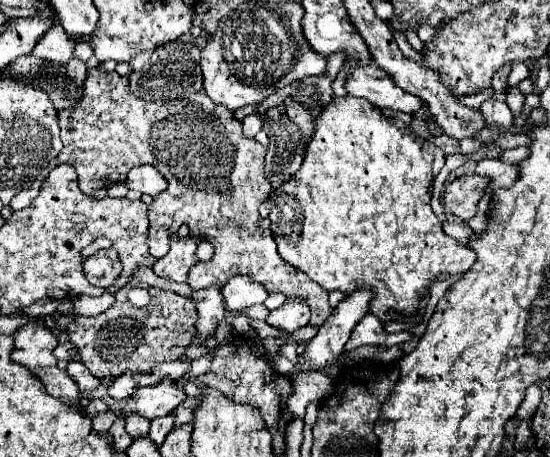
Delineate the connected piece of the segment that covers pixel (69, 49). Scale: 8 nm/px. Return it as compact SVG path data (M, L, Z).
M58 22L36 44L32 56L50 64L66 64L72 58L72 52L74 52L74 42L68 38L68 34L64 32L64 28L60 28Z

